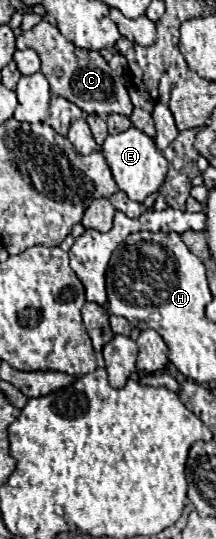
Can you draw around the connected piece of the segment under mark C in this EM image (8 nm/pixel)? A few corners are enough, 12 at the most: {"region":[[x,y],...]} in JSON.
{"region":[[48,21],[18,37],[54,95],[86,113],[130,117],[134,105],[100,53]]}

